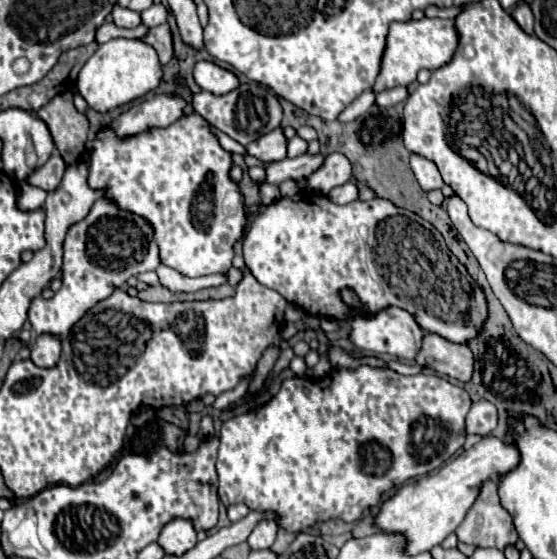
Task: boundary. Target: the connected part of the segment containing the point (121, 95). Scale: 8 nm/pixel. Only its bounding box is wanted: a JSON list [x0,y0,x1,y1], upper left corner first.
[75,39,161,113]

